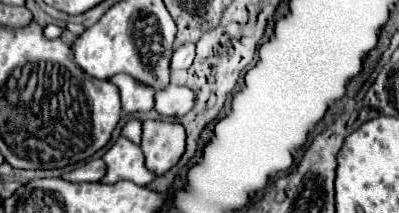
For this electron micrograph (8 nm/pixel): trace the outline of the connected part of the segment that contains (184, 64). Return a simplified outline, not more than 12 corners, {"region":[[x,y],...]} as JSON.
{"region":[[195,44],[173,52],[171,70],[187,70],[195,58]]}

